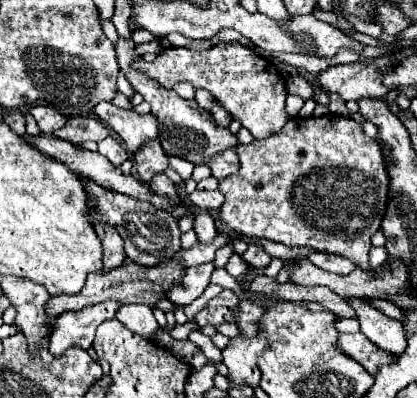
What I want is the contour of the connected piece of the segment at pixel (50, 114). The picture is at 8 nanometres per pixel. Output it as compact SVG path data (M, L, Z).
M41 104L31 106L29 114L35 118L35 122L43 134L53 134L57 128L61 128L65 124L63 116L51 106L41 106Z

